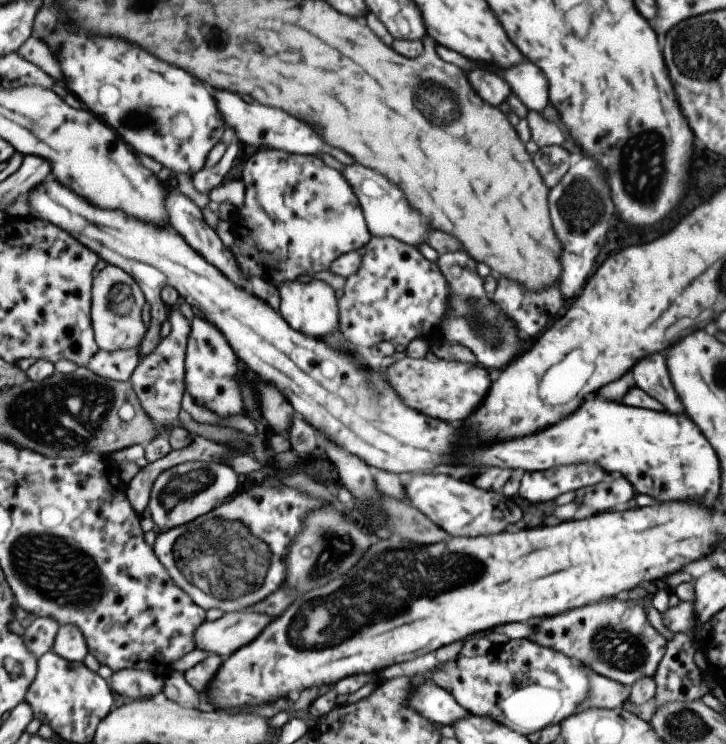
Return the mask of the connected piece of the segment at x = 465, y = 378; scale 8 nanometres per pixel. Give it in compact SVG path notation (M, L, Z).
M404 355L398 356L386 368L385 378L409 408L445 422L461 422L471 416L473 410L483 402L491 384L487 372L479 364L437 358L427 360L425 357L411 359Z

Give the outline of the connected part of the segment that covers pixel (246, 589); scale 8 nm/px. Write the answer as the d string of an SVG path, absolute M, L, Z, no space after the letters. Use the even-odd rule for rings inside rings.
M254 485L243 492L234 493L227 502L223 501L209 514L201 515L189 524L156 532L153 554L165 567L173 584L183 590L200 609L206 611L209 608L217 608L224 613L243 611L243 608L253 606L255 602L263 600L269 592L283 585L285 556L289 552L293 536L301 532L303 518L309 512L321 510L325 506L329 506L325 500L303 496L301 492L285 485L279 488Z

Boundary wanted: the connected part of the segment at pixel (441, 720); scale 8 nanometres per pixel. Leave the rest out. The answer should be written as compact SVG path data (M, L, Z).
M417 684L417 688L411 688L407 694L407 706L411 706L419 716L443 726L451 726L469 716L469 712L461 708L449 692L432 684Z

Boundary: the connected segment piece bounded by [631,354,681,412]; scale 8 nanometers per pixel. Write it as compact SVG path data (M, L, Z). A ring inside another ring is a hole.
M651 354L641 358L633 368L631 368L633 380L639 388L643 388L651 398L655 398L667 412L679 412L681 404L669 384L669 376L663 364L661 354Z

